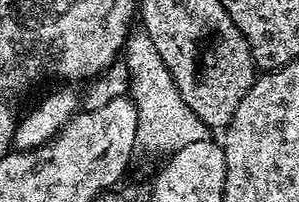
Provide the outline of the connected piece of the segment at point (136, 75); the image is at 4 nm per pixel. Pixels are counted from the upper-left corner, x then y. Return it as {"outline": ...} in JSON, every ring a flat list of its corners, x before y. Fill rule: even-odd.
{"outline":[[134,28,129,31,122,51,122,59,127,64,129,72,128,94,136,104,138,112,136,145,141,151,171,154,175,150,186,147,187,144,197,143,210,136,210,128,204,121,199,120,198,116,191,111,190,106,182,100,181,93,178,92,173,77,170,76,147,30],[136,46,144,46,145,52,150,56,152,66,148,62,136,62]]}

